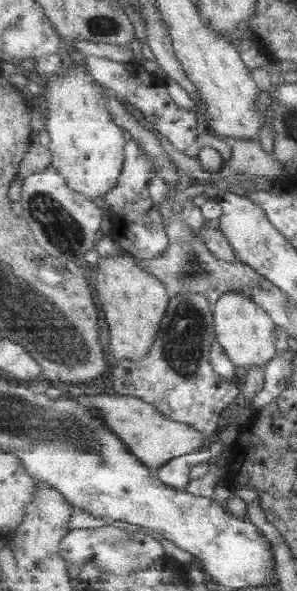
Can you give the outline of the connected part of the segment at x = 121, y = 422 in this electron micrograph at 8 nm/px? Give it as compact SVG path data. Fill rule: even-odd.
M86 396L88 406L95 408L105 423L127 444L141 462L153 471L164 467L177 456L184 456L207 447L205 434L189 424L166 418L155 406L134 396Z

